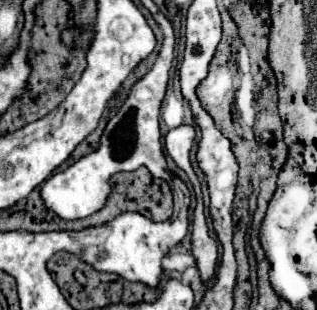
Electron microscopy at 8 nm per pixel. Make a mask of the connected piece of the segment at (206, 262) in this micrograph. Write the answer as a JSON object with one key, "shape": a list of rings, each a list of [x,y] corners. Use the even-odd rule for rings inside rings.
{"shape":[[[195,212],[193,230],[191,230],[191,252],[195,256],[201,280],[207,282],[215,274],[215,264],[217,264],[217,256],[219,256],[219,244],[209,234],[205,212]]]}

